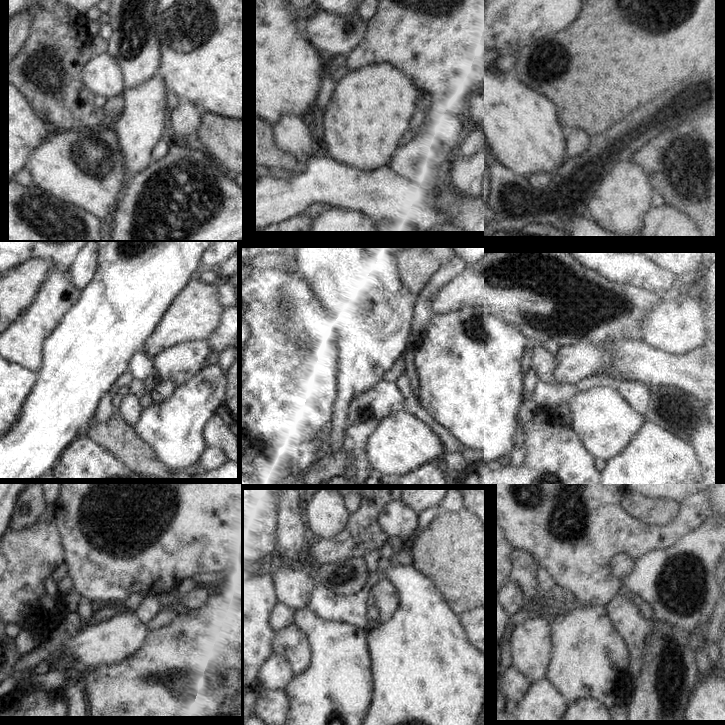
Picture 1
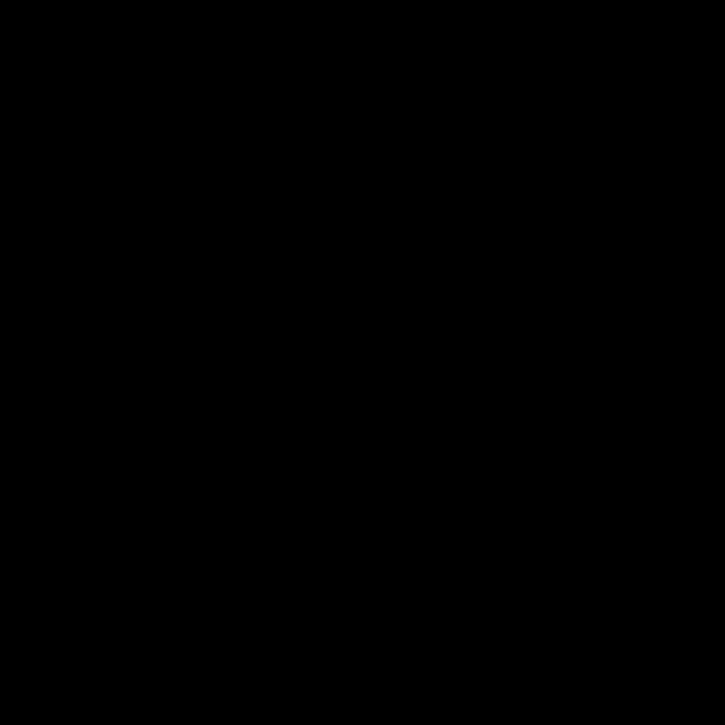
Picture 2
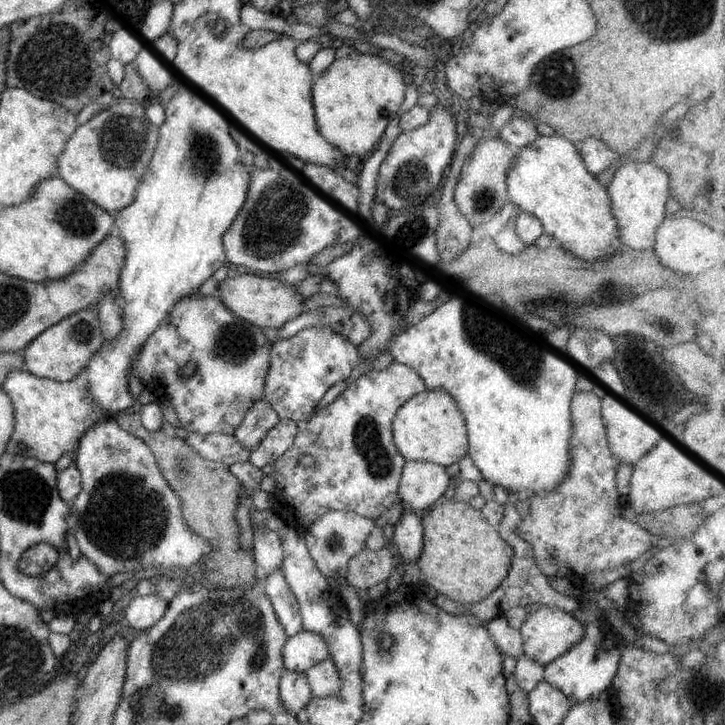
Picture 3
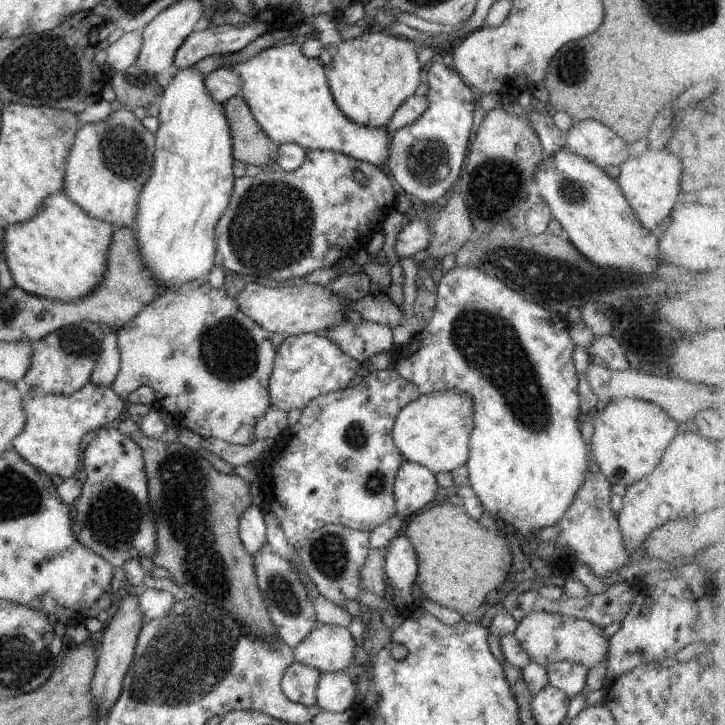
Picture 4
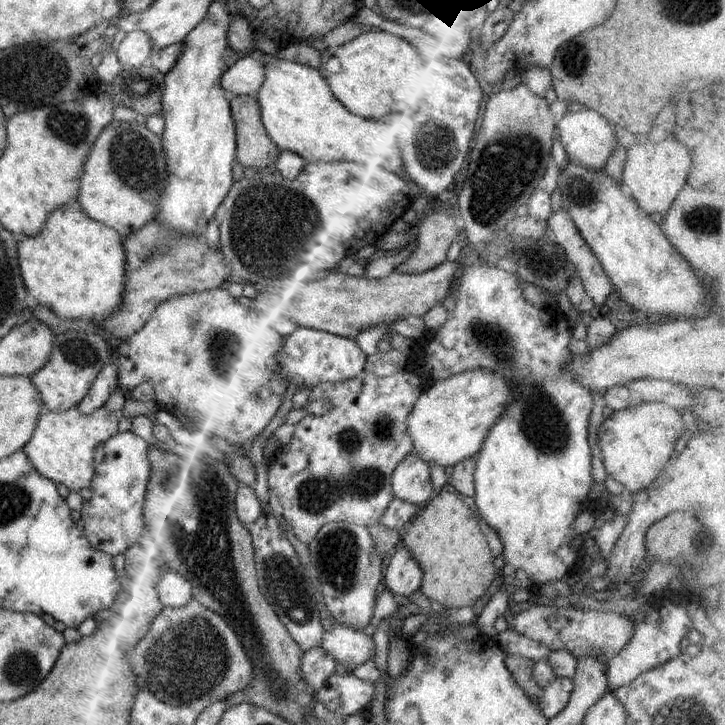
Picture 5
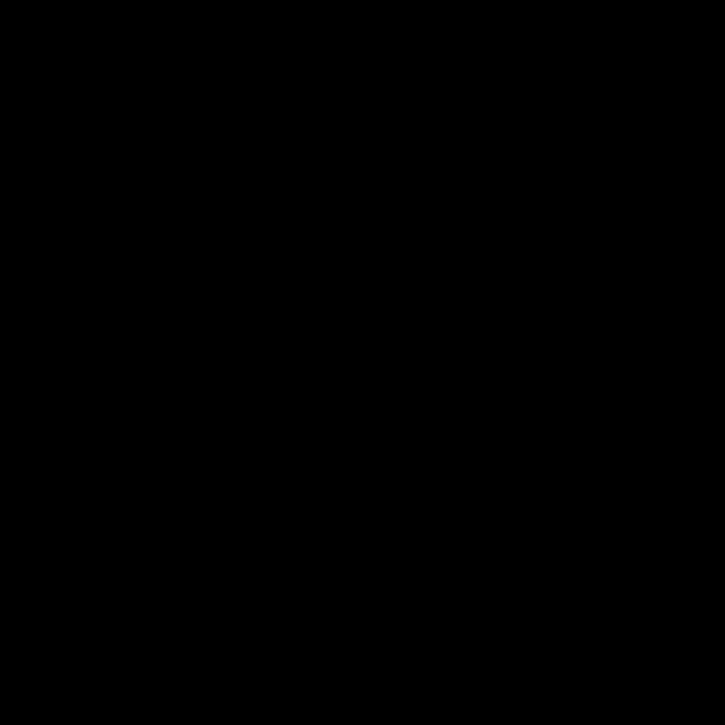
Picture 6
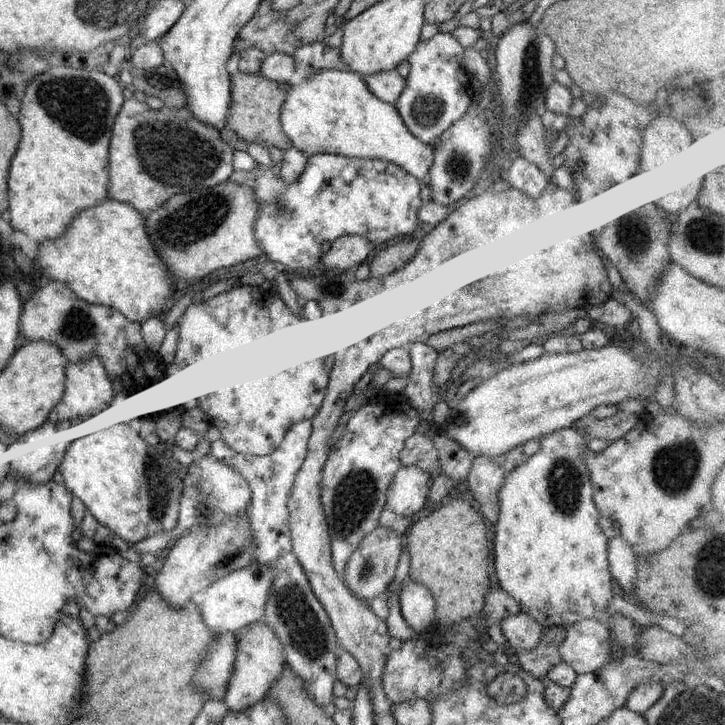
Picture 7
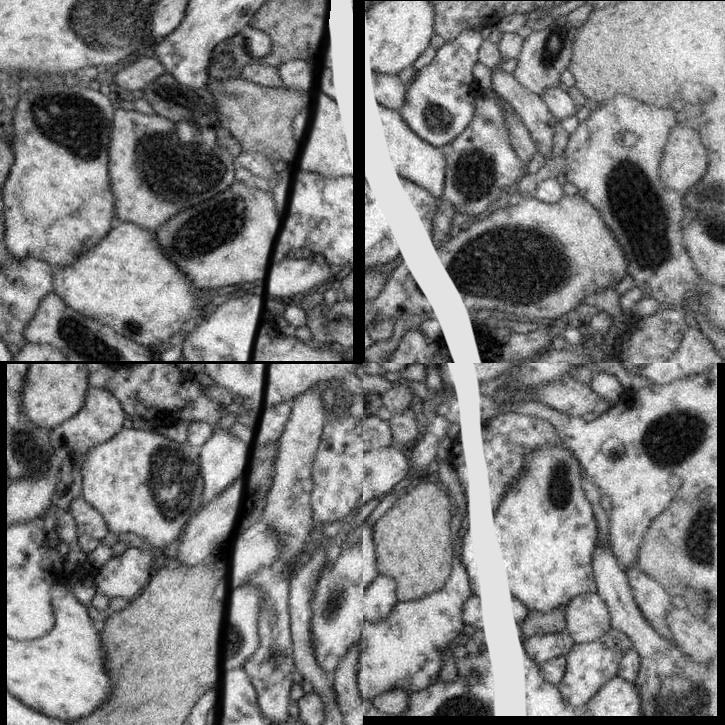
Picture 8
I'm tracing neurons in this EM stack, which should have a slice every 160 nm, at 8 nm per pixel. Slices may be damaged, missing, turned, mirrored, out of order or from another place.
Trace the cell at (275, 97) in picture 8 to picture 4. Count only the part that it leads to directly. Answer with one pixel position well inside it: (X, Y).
(250, 146)

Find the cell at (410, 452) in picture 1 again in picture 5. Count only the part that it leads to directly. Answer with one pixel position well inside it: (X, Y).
(449, 422)

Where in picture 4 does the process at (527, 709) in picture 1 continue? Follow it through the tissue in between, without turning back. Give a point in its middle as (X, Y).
(548, 706)

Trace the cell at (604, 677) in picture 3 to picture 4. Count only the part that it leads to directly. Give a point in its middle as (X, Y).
(570, 678)

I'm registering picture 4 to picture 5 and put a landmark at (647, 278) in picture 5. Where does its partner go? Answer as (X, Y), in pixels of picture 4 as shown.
(645, 282)

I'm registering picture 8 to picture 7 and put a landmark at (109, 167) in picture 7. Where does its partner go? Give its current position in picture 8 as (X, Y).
(98, 183)

